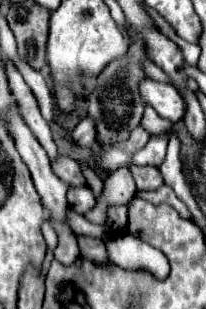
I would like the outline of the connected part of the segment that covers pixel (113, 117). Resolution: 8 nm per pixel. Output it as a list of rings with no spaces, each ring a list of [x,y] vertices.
[[[134,40],[134,44],[130,46],[130,56],[126,60],[110,62],[96,78],[96,86],[88,98],[88,104],[90,104],[88,114],[96,122],[96,132],[98,132],[96,138],[100,142],[122,144],[126,140],[130,128],[136,128],[140,124],[144,104],[138,96],[138,80],[144,76],[144,72],[140,70],[138,60],[142,54],[144,54],[142,44],[138,44],[138,40]]]

